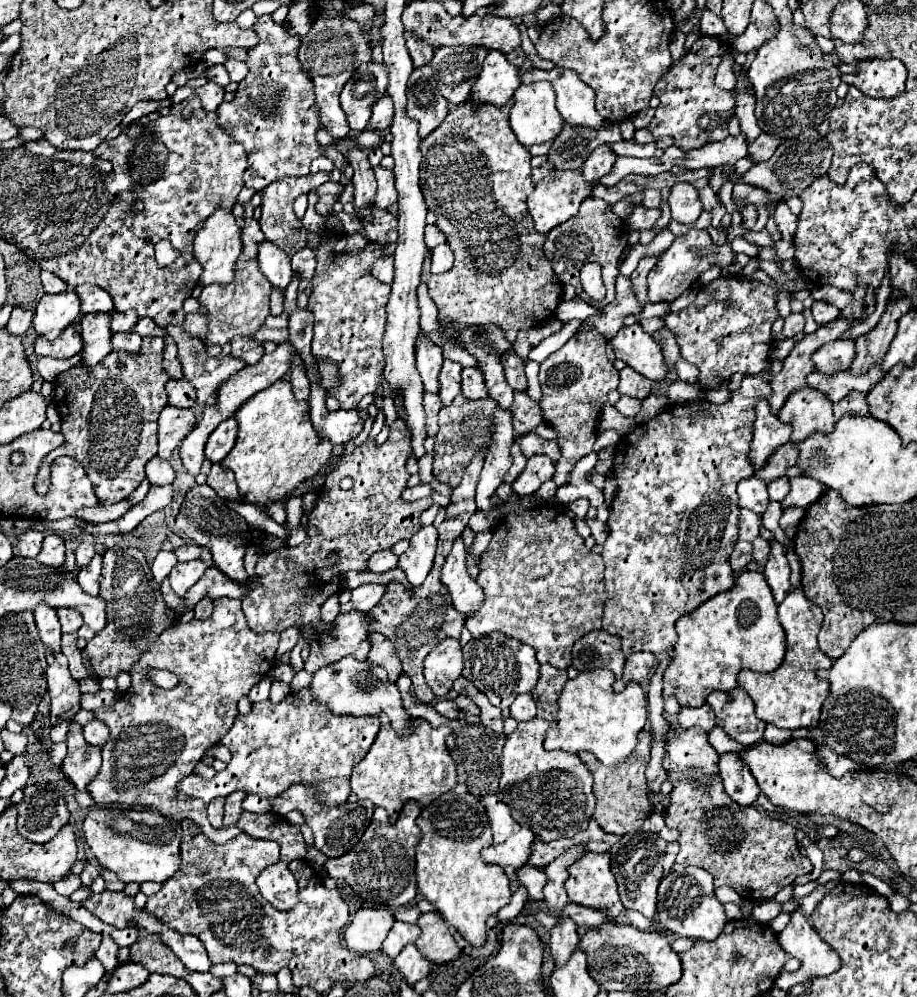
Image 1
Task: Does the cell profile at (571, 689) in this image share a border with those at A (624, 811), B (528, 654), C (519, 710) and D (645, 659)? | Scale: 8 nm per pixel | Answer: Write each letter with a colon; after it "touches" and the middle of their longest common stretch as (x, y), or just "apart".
A: touches (616, 762)
B: apart
C: apart
D: touches (624, 686)

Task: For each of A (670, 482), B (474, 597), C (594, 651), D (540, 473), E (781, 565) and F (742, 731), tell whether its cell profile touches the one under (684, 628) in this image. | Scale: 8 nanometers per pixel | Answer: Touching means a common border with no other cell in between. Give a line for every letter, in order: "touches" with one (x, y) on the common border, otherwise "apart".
A: touches (695, 608)
B: apart
C: apart
D: apart
E: touches (769, 588)
F: touches (719, 690)

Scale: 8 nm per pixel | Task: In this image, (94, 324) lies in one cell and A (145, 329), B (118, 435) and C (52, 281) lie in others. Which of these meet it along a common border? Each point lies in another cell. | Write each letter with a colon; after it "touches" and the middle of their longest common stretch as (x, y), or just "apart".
A: apart
B: touches (96, 364)
C: apart

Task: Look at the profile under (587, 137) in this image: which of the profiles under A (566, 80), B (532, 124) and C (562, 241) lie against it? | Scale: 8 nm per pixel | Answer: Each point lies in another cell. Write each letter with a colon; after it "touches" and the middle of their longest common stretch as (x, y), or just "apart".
A: touches (587, 126)
B: touches (560, 132)
C: apart

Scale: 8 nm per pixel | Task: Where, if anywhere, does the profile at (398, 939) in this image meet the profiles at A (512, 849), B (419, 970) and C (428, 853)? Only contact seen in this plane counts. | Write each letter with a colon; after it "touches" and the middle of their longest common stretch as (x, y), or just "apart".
A: apart
B: touches (402, 948)
C: apart

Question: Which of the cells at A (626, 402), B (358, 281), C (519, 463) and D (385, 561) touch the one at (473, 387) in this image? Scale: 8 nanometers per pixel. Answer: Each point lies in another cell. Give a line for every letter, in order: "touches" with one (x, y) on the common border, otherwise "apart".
A: apart
B: apart
C: apart
D: apart

